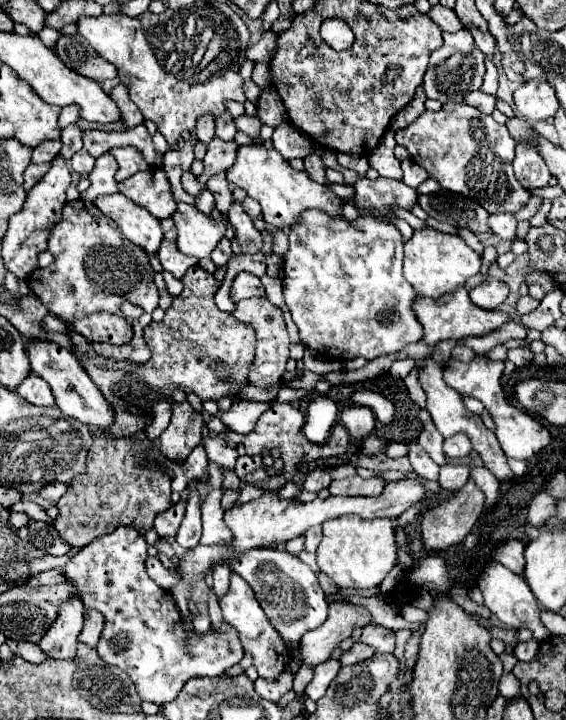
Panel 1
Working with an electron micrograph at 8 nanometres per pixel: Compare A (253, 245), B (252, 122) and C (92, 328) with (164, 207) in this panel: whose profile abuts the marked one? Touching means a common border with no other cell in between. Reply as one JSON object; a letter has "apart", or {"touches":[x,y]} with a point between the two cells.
{"A":"apart","B":"apart","C":"apart"}

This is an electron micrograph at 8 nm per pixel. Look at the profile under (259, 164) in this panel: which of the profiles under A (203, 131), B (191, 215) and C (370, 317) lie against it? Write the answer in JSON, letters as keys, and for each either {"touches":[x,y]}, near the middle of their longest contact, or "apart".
{"A":"apart","B":"apart","C":{"touches":[317,209]}}

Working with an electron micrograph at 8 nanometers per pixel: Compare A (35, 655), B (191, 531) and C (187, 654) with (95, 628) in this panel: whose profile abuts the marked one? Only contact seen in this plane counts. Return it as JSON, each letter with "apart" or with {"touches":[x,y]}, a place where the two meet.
{"A":"apart","B":"apart","C":{"touches":[103,623]}}

